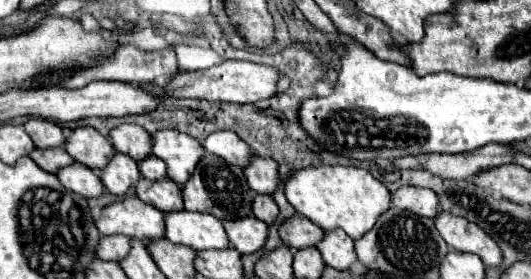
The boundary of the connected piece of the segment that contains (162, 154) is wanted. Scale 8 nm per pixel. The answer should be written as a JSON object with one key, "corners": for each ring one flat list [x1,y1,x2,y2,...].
{"corners":[[161,130,153,136,153,154,165,160,169,178,179,186,193,176,193,168,197,168,195,164,201,160,203,152,201,142,183,132]]}

